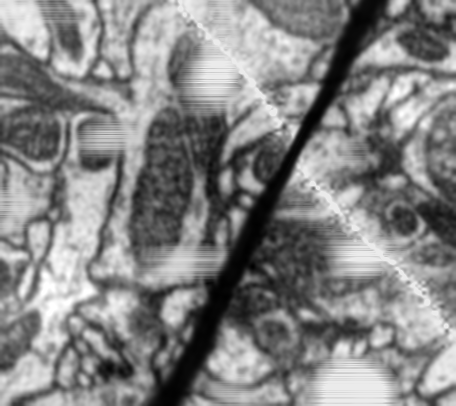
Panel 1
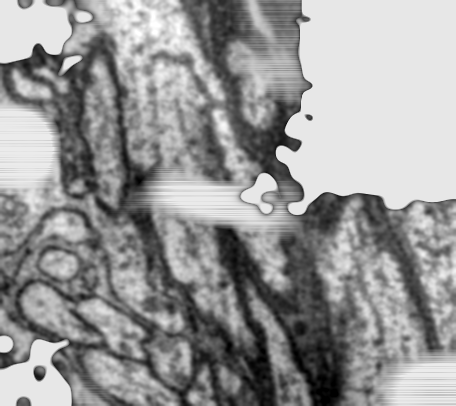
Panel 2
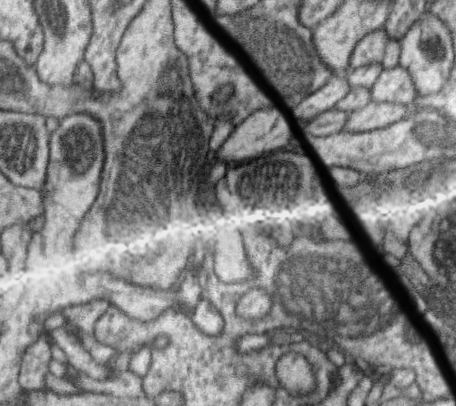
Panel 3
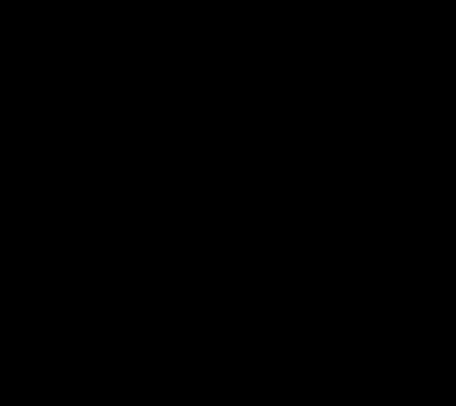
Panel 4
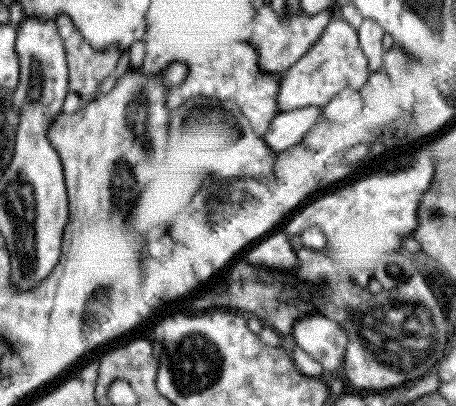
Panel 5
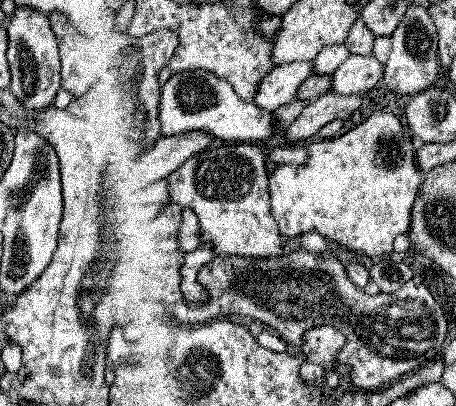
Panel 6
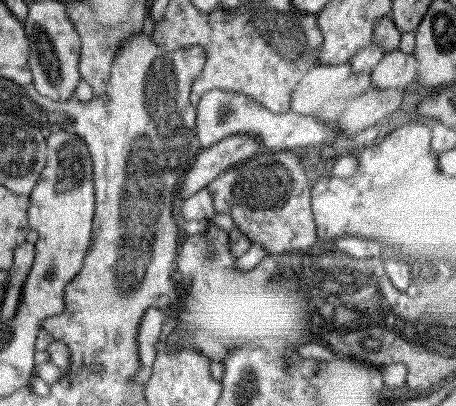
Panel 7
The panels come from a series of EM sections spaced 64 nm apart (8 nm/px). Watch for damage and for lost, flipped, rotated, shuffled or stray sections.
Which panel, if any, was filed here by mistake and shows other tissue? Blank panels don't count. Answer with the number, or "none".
2

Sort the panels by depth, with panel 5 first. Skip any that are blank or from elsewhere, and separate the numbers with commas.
5, 6, 7, 1, 3

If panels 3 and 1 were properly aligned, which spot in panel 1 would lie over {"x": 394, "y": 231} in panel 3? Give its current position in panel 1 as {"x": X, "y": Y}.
{"x": 382, "y": 149}

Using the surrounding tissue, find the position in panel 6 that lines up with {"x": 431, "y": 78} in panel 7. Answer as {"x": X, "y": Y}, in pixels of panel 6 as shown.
{"x": 401, "y": 77}

